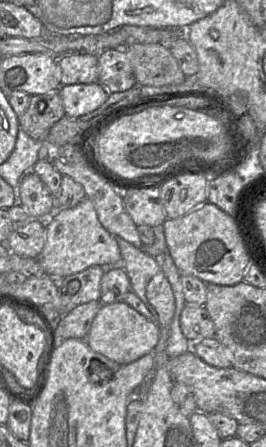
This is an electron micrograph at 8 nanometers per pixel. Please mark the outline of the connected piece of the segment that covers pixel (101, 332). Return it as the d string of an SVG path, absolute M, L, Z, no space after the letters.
M124 302L103 304L92 322L85 341L94 352L119 365L128 365L154 352L159 341L159 327Z

